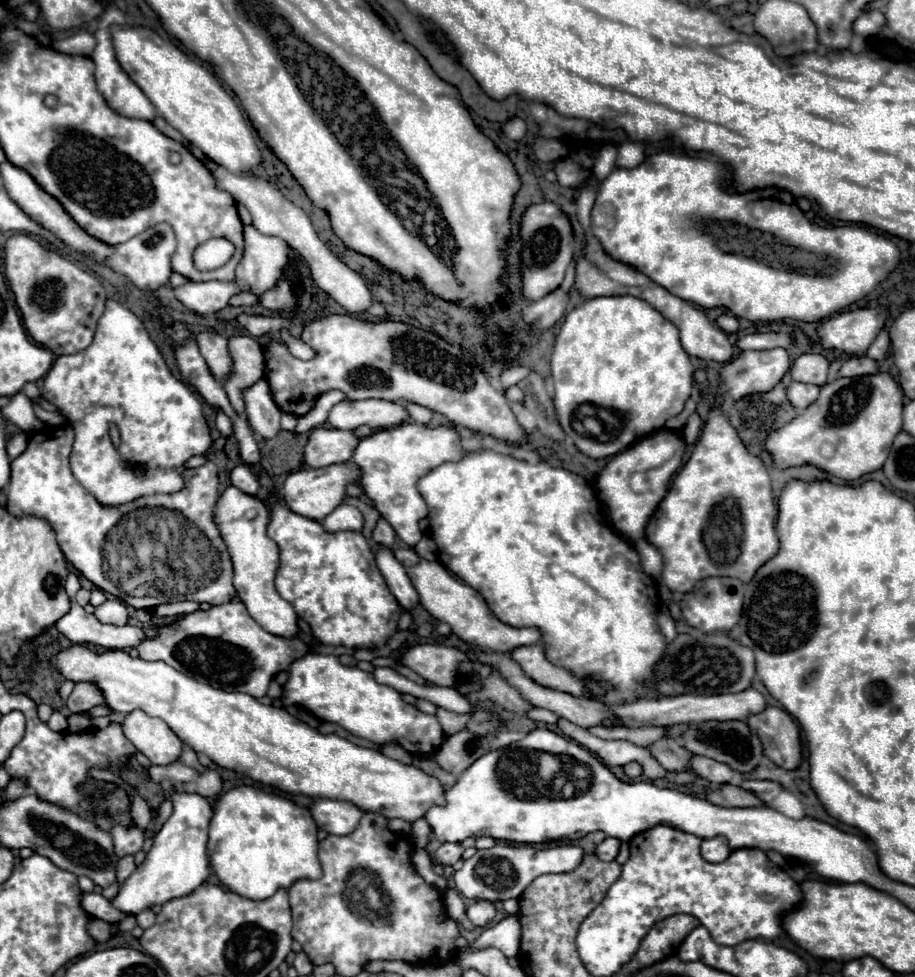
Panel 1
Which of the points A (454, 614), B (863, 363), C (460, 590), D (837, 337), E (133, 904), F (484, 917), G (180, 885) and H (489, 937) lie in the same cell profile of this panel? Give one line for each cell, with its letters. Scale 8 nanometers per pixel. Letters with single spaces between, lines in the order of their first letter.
A C
B
D
E G
F
H

